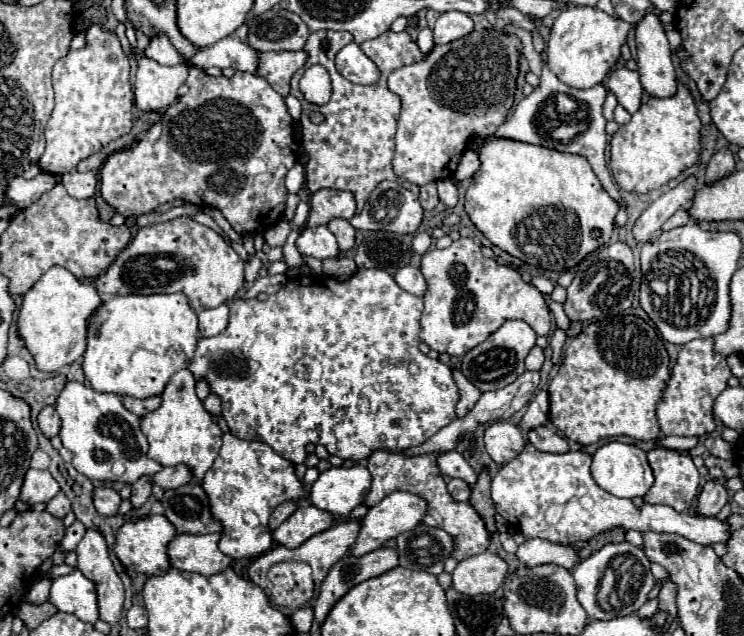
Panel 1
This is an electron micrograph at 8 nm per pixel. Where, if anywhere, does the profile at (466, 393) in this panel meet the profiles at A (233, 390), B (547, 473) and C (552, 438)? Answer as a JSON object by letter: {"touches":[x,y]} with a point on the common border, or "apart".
{"A":{"touches":[458,392]},"B":"apart","C":"apart"}

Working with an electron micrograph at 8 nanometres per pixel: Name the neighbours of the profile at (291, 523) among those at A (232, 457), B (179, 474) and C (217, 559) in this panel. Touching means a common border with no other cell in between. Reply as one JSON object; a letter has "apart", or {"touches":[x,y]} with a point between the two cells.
{"A":{"touches":[272,538]},"B":"apart","C":"apart"}

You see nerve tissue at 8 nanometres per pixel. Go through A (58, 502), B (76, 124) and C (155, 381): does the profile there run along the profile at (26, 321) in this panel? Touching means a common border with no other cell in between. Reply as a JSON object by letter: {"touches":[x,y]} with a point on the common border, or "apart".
{"A":"apart","B":"apart","C":{"touches":[87,329]}}

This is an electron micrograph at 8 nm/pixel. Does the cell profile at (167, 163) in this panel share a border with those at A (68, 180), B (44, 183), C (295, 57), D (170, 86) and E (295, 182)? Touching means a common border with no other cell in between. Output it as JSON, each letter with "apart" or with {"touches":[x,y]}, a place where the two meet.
{"A":{"touches":[98,181]},"B":"apart","C":{"touches":[270,86]},"D":{"touches":[170,104]},"E":{"touches":[285,175]}}

